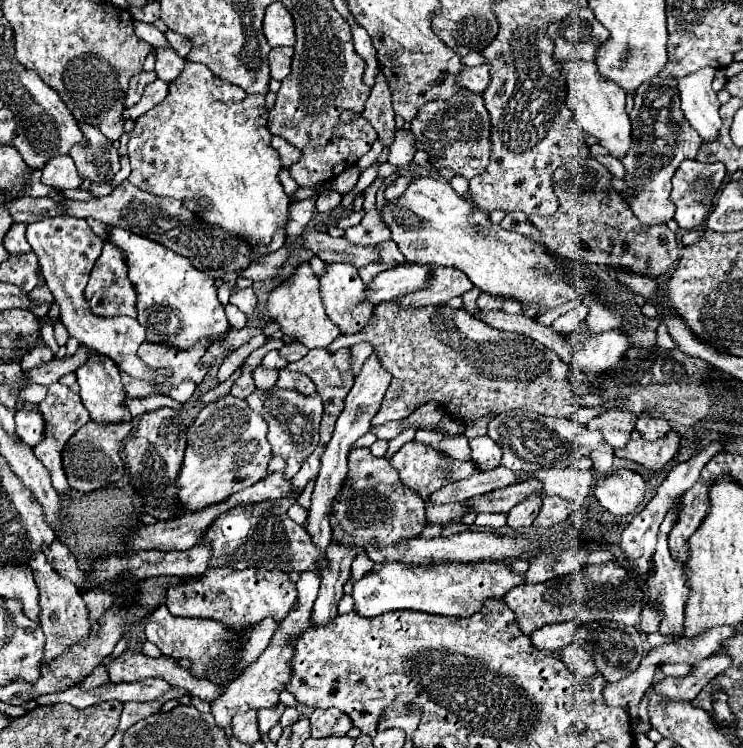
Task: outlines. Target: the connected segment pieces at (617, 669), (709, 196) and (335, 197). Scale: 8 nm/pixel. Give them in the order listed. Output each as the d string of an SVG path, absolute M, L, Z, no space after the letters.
M600 620L600 622L590 622L590 624L580 624L580 628L584 632L584 650L590 652L596 668L604 674L608 682L622 680L624 676L634 672L640 660L644 658L644 646L642 646L642 638L636 626L618 624L614 620Z
M684 160L680 164L680 168L676 170L676 174L672 176L672 184L674 184L674 190L672 190L672 202L676 204L676 222L680 226L684 226L684 230L694 230L696 226L700 226L706 216L710 214L712 210L712 200L714 200L714 192L718 192L722 180L726 176L726 168L724 164L720 162L714 162L714 164L702 164L698 160Z
M326 190L316 200L316 212L328 214L328 212L336 210L340 206L340 202L342 202L342 196L336 190Z

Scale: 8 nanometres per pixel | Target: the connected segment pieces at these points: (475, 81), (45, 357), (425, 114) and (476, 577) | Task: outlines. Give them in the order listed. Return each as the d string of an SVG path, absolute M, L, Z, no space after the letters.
M482 64L482 66L476 66L476 68L466 68L462 70L458 82L460 86L466 86L468 90L472 92L484 92L484 88L488 88L488 64Z
M40 346L40 348L34 348L32 352L28 352L28 354L22 358L20 366L28 372L28 370L32 370L32 368L36 368L36 366L48 364L52 358L54 358L54 354L50 352L50 348L48 348L48 346Z
M456 94L448 102L424 104L424 108L420 108L418 116L412 120L412 132L428 154L430 164L436 170L450 168L456 176L464 176L466 180L472 180L490 164L490 128L490 116L480 94Z
M384 562L374 572L354 584L354 612L374 618L390 610L420 610L442 616L470 616L480 610L484 598L502 598L508 590L522 584L524 576L516 576L506 564L438 564L414 566L402 562Z

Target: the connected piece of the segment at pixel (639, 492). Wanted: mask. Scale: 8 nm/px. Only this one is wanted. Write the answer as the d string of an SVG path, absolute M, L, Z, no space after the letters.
M618 470L600 478L594 490L602 508L614 516L630 516L646 498L646 482L638 472Z

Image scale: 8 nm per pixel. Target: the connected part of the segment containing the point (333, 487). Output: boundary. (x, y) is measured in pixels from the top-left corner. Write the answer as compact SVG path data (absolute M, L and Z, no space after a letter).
M372 354L362 372L356 376L354 380L354 386L350 390L350 394L346 396L346 406L340 414L340 418L336 420L336 428L334 428L334 434L332 434L332 440L328 442L324 454L322 454L322 468L320 468L320 474L316 478L316 486L314 486L314 494L312 494L312 508L308 512L308 532L314 540L316 546L320 548L326 548L330 542L332 542L332 528L330 528L330 506L332 506L332 500L334 496L338 494L338 490L342 488L344 480L346 480L346 456L352 448L352 444L370 430L370 420L374 418L374 414L380 410L380 402L388 390L388 384L390 384L392 376L388 376L388 370L380 364L378 356Z

